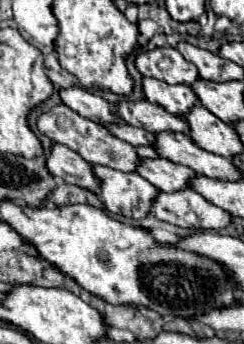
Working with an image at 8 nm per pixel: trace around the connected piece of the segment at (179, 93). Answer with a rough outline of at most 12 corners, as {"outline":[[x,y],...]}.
{"outline":[[143,77],[143,95],[173,115],[197,103],[189,85]]}

